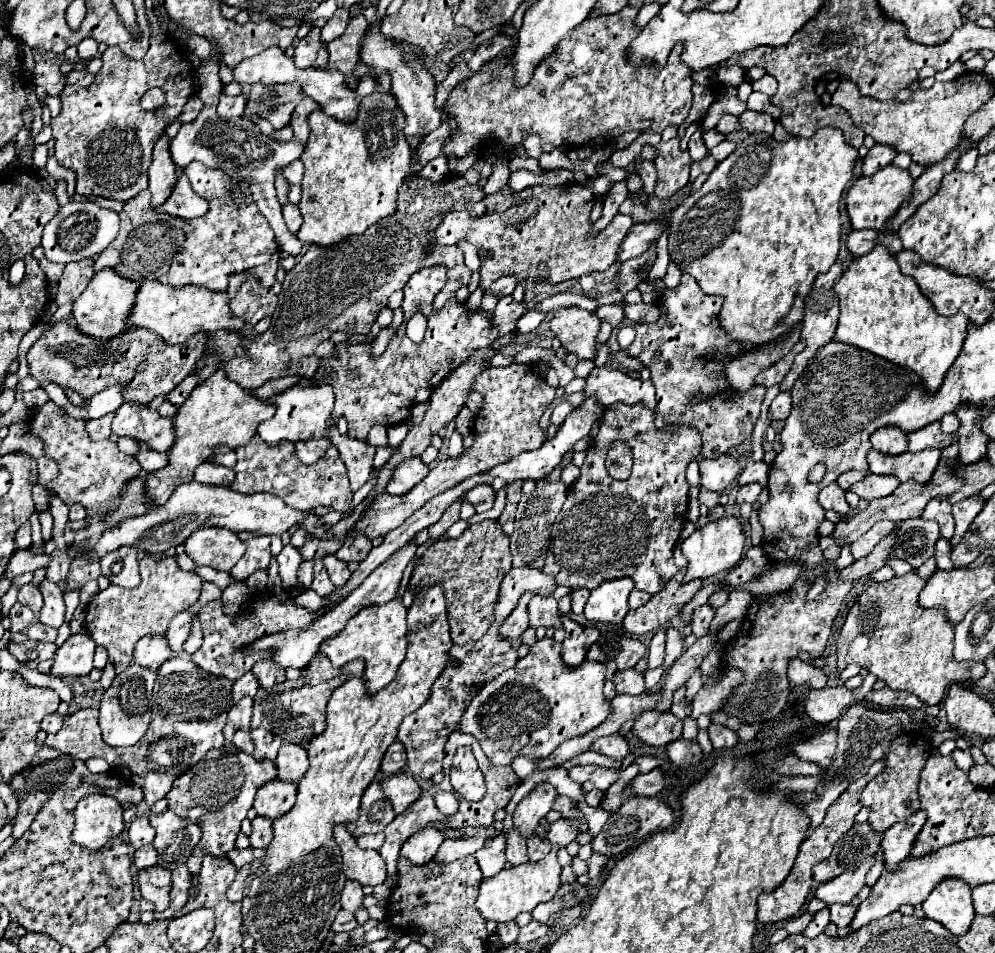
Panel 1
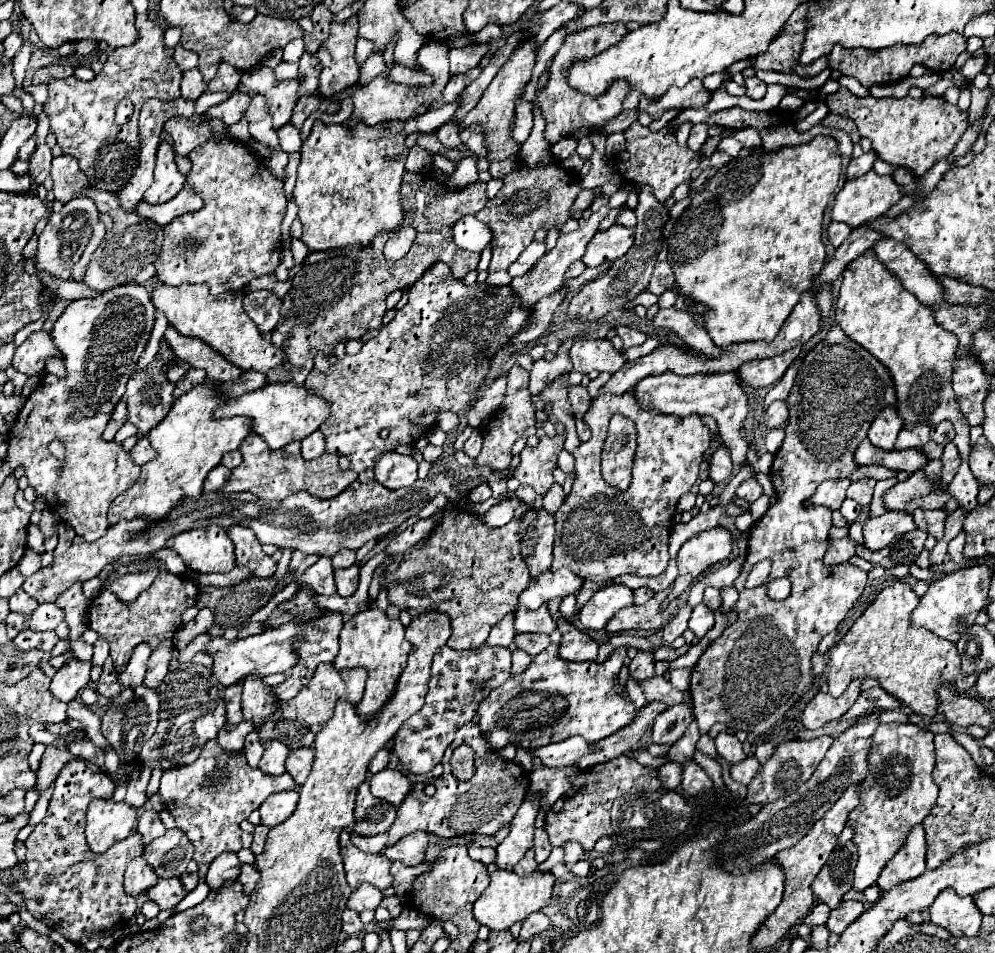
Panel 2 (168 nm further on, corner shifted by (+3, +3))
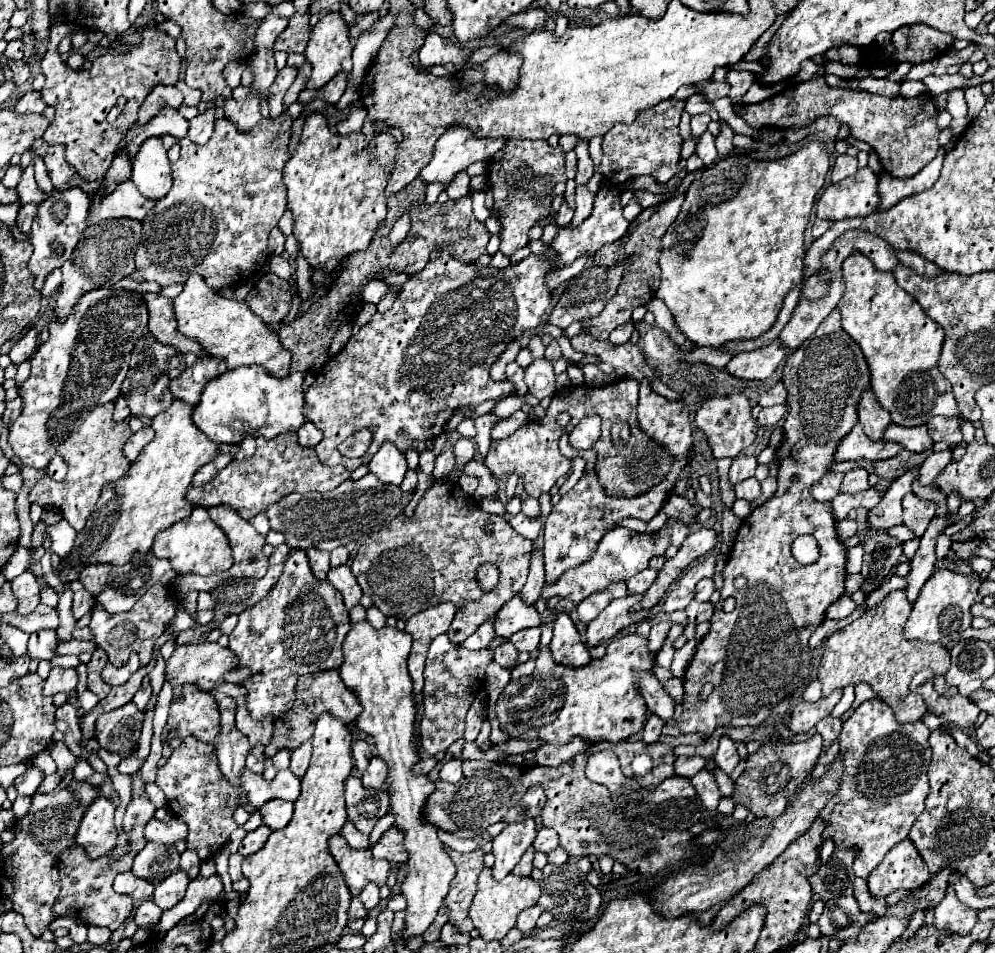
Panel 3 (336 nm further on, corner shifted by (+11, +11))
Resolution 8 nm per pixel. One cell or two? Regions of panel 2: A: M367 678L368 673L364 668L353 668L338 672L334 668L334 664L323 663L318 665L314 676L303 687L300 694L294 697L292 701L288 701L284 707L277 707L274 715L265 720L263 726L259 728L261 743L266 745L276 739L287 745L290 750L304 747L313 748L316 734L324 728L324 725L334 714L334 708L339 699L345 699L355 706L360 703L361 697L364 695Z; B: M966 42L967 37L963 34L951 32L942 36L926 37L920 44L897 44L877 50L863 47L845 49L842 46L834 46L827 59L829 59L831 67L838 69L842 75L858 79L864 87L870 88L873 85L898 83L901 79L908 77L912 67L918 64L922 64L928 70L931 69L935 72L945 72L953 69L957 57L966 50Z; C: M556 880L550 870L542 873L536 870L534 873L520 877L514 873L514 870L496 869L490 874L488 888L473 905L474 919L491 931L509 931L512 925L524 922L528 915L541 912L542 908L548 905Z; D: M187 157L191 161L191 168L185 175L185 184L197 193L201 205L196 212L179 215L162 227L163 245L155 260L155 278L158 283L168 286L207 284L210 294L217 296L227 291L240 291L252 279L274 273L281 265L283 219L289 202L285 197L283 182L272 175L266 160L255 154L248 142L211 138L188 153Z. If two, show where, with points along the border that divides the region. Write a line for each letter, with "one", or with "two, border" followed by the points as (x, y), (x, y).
A: one
B: one
C: one
D: one

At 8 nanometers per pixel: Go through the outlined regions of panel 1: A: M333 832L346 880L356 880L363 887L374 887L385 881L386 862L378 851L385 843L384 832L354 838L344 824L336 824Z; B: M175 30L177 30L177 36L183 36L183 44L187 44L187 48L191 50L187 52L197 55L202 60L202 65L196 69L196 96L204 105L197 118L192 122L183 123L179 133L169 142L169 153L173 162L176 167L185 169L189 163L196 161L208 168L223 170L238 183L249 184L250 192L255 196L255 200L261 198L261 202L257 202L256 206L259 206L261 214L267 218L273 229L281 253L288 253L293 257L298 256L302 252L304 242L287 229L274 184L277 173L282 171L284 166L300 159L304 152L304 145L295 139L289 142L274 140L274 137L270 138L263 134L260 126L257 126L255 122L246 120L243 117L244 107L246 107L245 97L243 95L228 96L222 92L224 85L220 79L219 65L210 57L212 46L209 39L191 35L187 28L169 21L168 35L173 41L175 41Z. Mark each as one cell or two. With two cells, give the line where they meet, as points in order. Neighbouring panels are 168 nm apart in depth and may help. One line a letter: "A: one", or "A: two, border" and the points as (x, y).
A: two, border (356, 838), (356, 843), (361, 847), (377, 850)
B: two, border (222, 92), (216, 104), (216, 112), (226, 118), (242, 116)

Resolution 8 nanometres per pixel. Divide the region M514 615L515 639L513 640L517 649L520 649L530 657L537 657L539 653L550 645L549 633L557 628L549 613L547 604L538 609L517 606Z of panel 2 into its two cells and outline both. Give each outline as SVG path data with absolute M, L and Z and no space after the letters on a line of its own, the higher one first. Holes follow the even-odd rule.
M547 604L540 606L538 609L517 606L517 611L513 615L514 629L517 634L549 634L557 628L557 622L553 620L549 613Z
M537 633L517 634L513 641L518 645L517 649L528 653L530 657L537 657L551 643L548 634Z

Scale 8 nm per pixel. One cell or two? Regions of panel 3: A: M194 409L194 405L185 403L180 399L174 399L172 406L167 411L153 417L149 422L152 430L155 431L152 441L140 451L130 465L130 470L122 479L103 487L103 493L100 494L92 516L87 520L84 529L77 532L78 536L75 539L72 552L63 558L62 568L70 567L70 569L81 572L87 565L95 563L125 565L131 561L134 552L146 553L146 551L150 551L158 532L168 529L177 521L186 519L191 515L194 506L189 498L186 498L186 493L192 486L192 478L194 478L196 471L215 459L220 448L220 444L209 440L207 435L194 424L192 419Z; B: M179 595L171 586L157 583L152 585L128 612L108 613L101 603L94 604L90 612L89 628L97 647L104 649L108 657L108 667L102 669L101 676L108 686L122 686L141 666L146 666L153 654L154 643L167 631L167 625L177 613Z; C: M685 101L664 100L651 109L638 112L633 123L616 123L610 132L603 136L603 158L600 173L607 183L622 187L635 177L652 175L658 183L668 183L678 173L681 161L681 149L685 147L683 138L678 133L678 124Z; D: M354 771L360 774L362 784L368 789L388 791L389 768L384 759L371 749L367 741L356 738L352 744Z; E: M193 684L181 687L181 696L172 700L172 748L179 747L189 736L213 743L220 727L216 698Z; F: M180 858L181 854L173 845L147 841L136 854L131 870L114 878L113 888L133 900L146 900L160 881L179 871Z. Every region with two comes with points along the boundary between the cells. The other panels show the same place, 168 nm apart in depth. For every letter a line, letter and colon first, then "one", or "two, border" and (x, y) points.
A: one
B: two, border (141, 665), (138, 654), (133, 650), (120, 667), (109, 666)
C: one
D: two, border (374, 753), (367, 767), (359, 773)
E: one
F: two, border (130, 871), (150, 880), (155, 885)

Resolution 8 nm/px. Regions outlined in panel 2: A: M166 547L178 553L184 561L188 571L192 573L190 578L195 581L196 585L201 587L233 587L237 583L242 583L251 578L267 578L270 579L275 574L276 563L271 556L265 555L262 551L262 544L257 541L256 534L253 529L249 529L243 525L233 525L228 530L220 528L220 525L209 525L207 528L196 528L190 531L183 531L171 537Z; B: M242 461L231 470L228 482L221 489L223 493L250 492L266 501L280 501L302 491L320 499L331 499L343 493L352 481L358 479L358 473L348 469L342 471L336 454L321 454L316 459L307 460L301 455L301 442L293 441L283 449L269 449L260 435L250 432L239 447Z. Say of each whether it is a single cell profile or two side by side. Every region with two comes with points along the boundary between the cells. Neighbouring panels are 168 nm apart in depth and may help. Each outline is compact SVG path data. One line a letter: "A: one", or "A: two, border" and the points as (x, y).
A: two, border (227, 530), (227, 535), (234, 547), (234, 566), (227, 572), (192, 573)
B: one

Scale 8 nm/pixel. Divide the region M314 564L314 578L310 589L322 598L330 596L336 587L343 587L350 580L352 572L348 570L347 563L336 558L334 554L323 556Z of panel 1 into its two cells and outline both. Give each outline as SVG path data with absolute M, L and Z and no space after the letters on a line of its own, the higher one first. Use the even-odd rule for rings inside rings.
M334 554L323 556L320 562L324 564L335 587L343 587L343 584L350 580L352 572L348 570L347 563L336 558Z
M315 561L314 564L314 578L310 589L322 598L324 596L330 596L336 587L332 584L324 564L320 561Z

